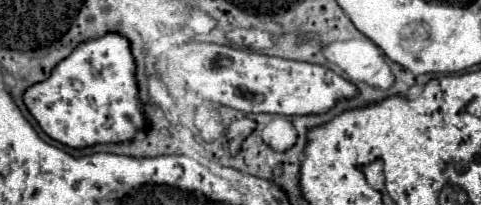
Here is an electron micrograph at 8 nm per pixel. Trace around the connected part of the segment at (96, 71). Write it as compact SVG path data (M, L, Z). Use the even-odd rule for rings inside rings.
M117 33L79 45L71 57L55 65L47 81L27 89L23 101L45 133L69 147L83 149L95 143L121 143L145 137L143 115L137 103L135 61L127 39Z

